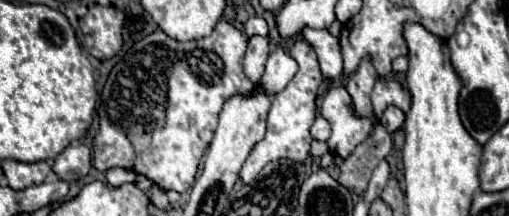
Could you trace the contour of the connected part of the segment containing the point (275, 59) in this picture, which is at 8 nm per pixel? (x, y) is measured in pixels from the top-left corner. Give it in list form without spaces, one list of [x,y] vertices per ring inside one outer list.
[[[276,48],[268,58],[266,72],[254,84],[254,90],[264,90],[264,94],[274,96],[280,90],[284,90],[284,86],[294,78],[296,70],[298,70],[298,64],[292,58],[286,58],[282,48]]]

